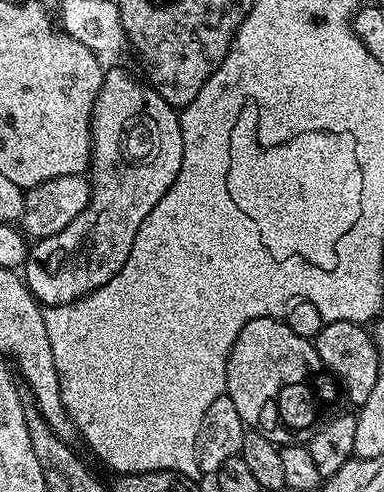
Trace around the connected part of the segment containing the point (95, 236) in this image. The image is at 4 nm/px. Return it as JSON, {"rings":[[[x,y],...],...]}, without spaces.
{"rings":[[[109,68],[104,73],[102,90],[91,115],[90,200],[85,210],[81,210],[65,230],[38,239],[30,247],[23,267],[27,288],[46,307],[71,304],[111,281],[128,260],[141,222],[168,192],[180,173],[184,143],[181,141],[178,111],[165,102],[152,86],[143,84],[121,68]]]}

